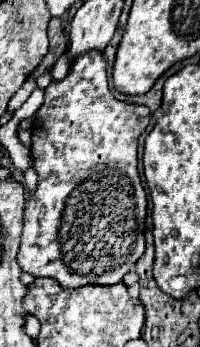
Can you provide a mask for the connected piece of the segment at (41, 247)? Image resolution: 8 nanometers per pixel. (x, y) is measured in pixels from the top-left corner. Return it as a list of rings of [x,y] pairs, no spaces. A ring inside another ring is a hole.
[[[86,52],[72,64],[72,72],[62,82],[52,82],[46,88],[46,100],[40,106],[38,114],[34,116],[34,126],[32,126],[30,150],[32,150],[34,170],[38,174],[38,184],[34,196],[26,202],[24,208],[24,232],[20,236],[20,252],[18,252],[18,264],[24,272],[30,272],[36,278],[54,278],[62,288],[80,288],[88,284],[112,286],[118,284],[124,278],[124,274],[136,264],[136,260],[144,254],[144,218],[146,218],[146,194],[138,174],[138,138],[146,130],[148,122],[150,122],[150,110],[146,106],[126,104],[112,96],[106,78],[106,58],[102,52]]]

